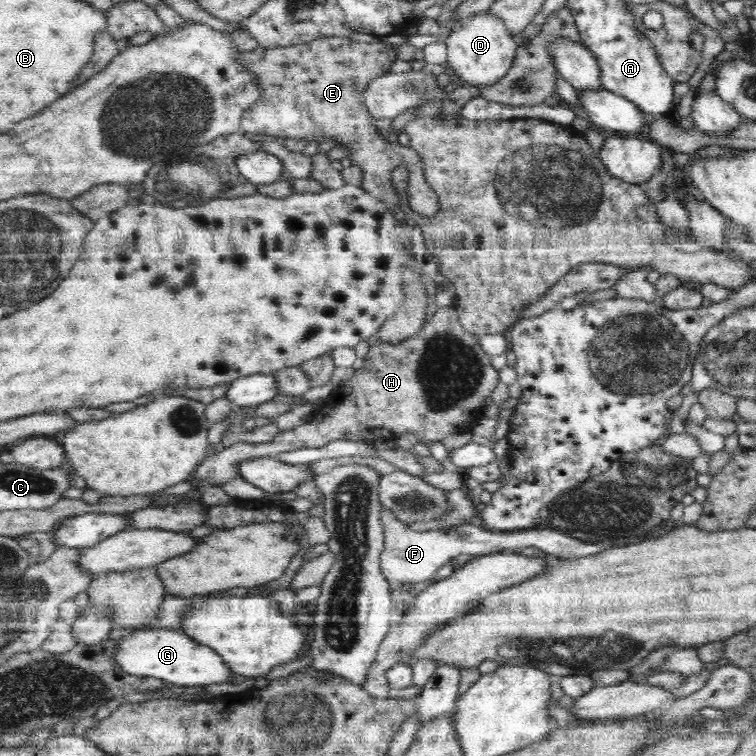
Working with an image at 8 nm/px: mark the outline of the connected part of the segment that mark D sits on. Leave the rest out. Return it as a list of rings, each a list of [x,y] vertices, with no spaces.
[[[482,12],[454,21],[450,26],[452,30],[443,43],[447,46],[448,66],[452,66],[452,72],[460,82],[472,88],[486,88],[496,84],[512,68],[519,38],[511,36],[499,18]]]

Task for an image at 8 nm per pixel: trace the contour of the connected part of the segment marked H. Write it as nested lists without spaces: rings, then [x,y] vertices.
[[[454,306],[440,308],[420,332],[406,341],[388,345],[376,340],[374,344],[370,344],[364,367],[356,371],[345,385],[333,390],[326,399],[330,410],[322,410],[314,422],[302,423],[294,430],[280,431],[271,442],[239,443],[207,455],[186,481],[221,485],[238,475],[238,466],[246,459],[275,458],[280,452],[298,448],[322,448],[332,440],[350,440],[356,434],[366,440],[396,440],[404,434],[414,432],[422,444],[443,442],[450,434],[470,432],[470,426],[477,425],[478,418],[470,416],[476,416],[482,410],[482,402],[490,398],[494,386],[498,384],[499,374],[496,368],[490,366],[490,358],[479,344],[479,337],[462,327]]]

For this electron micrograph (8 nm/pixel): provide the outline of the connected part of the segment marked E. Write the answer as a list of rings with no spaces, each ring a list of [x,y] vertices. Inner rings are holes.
[[[328,36],[318,37],[306,44],[298,46],[264,48],[256,47],[251,51],[244,51],[238,55],[239,64],[242,69],[247,69],[257,81],[257,86],[261,88],[262,98],[253,107],[246,109],[242,113],[240,131],[252,132],[254,134],[266,134],[274,138],[304,138],[308,142],[312,140],[328,140],[328,142],[338,142],[340,146],[346,146],[349,150],[349,158],[352,164],[359,166],[363,172],[361,182],[362,188],[380,201],[390,201],[398,203],[400,198],[395,194],[393,186],[390,185],[390,174],[394,167],[402,165],[409,166],[407,193],[412,215],[434,216],[440,210],[438,193],[426,182],[422,169],[422,161],[418,160],[417,154],[408,146],[390,144],[384,140],[376,124],[372,120],[372,115],[368,108],[364,108],[365,100],[363,93],[374,78],[382,74],[390,73],[392,62],[398,60],[392,45],[381,40],[374,40],[371,43],[358,42],[350,37]]]

